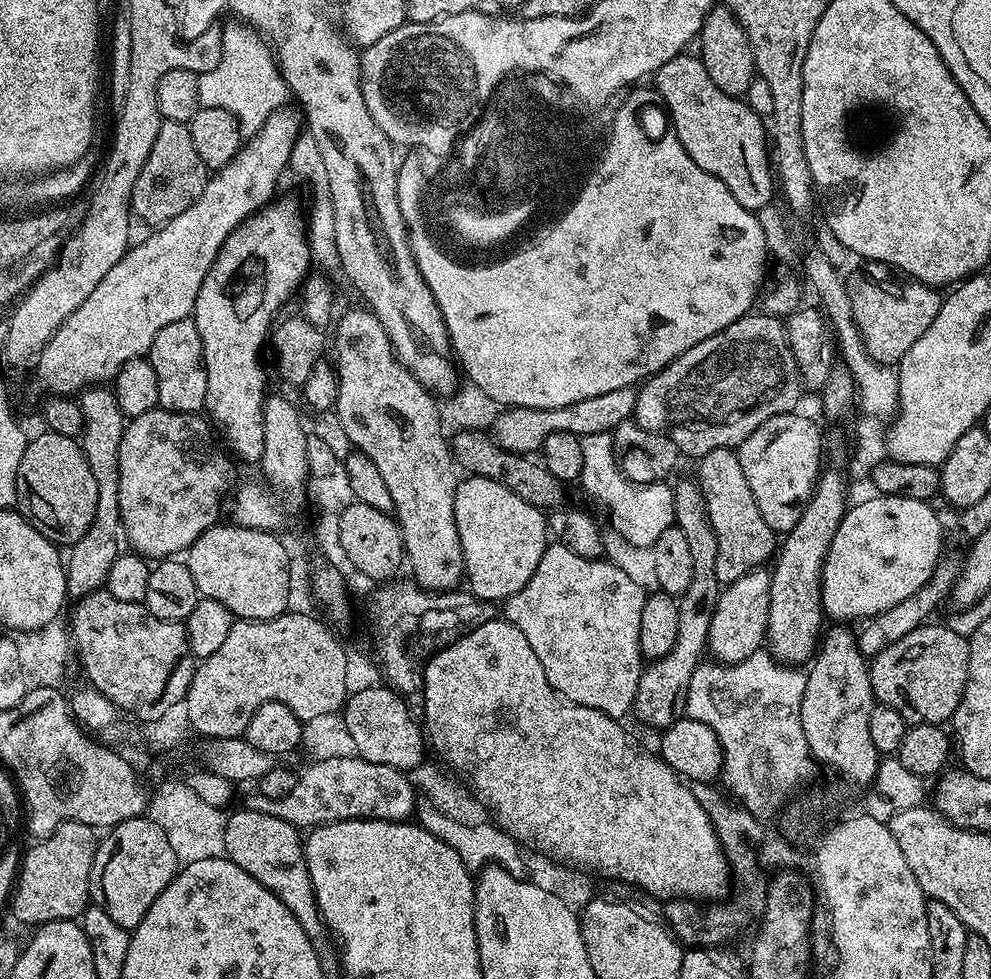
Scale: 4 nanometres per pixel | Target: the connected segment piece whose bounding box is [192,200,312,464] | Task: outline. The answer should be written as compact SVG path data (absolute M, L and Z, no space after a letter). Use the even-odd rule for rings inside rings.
M284 200L282 202L275 201L274 203L265 205L264 208L258 213L253 213L251 216L244 220L239 227L235 228L227 236L226 242L220 247L219 254L215 256L214 262L210 266L210 270L207 271L207 276L202 280L202 287L198 290L198 298L195 299L195 310L192 315L192 319L195 325L198 327L199 337L202 338L203 346L203 362L204 369L207 372L206 382L206 402L204 403L205 411L211 420L211 423L215 426L215 429L219 432L219 435L223 438L227 449L231 451L233 455L239 456L252 464L259 463L262 456L262 451L265 446L265 426L263 425L264 417L264 397L268 394L266 389L266 378L264 376L264 370L260 364L260 350L262 344L267 341L271 328L273 327L278 310L289 300L290 296L294 295L302 288L309 272L312 268L312 259L310 255L310 245L307 238L306 224L304 221L304 214L302 214L297 204L292 200ZM248 261L254 261L258 263L256 270L256 278L254 280L254 286L248 286L245 290L230 290L232 286L232 278L247 264Z

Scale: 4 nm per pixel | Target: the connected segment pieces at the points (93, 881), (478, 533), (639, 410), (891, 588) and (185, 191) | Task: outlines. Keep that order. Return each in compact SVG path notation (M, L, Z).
M147 815L135 816L126 822L116 825L107 833L108 836L99 841L94 854L94 866L90 870L90 882L88 883L88 895L91 903L97 908L106 910L118 926L126 929L133 929L146 918L146 910L154 906L154 898L170 886L170 882L175 878L178 871L178 863L175 858L173 847L170 846L169 839L162 832L160 826L148 819Z
M465 475L456 485L454 493L454 522L458 526L458 538L464 555L466 588L477 600L503 602L509 600L538 570L538 562L550 543L550 529L545 513L539 508L522 502L514 490L490 482L490 478Z
M767 314L756 315L746 315L738 322L726 326L726 330L722 330L702 342L698 342L698 346L690 346L690 350L686 350L681 356L674 358L674 362L667 364L662 371L654 373L653 376L649 376L647 380L643 381L639 385L636 398L636 411L634 413L636 423L651 432L660 432L664 436L669 436L674 442L677 453L684 455L685 452L688 456L699 458L710 454L710 450L718 450L719 448L739 449L740 444L746 442L746 438L750 438L750 434L754 434L754 430L758 430L758 426L762 426L762 422L766 422L778 414L797 411L801 407L799 404L800 392L802 393L802 381L800 378L800 367L794 358L792 347L788 345L785 321Z
M872 494L869 500L855 504L845 511L838 526L838 534L834 534L830 542L828 557L824 560L824 573L820 579L823 615L833 616L836 622L871 618L882 614L882 610L890 610L890 606L898 606L898 602L906 602L910 594L914 594L932 577L932 572L942 559L940 520L929 501Z
M164 120L158 138L154 138L154 150L150 150L150 158L146 158L146 166L142 166L138 182L134 182L131 215L152 224L148 226L159 226L178 218L186 206L194 206L196 199L204 193L209 175L210 170L202 158L198 158L198 150L194 150L194 138L190 138L188 125Z

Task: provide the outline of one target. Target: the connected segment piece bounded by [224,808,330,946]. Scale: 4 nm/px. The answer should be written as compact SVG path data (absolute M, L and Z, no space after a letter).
M248 808L245 812L236 812L228 816L225 826L224 855L232 860L246 874L258 878L266 890L270 890L298 918L298 926L306 930L308 939L317 946L323 946L330 940L329 933L324 927L324 920L316 905L314 886L310 882L310 870L304 857L304 840L301 829L282 818L271 817L263 810L256 812Z

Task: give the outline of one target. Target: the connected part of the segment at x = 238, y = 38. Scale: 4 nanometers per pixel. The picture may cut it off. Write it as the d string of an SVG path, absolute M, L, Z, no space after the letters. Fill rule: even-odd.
M232 18L221 27L222 57L213 70L199 75L201 107L234 114L243 135L253 136L274 112L281 111L290 98L288 83L267 44L251 27Z

